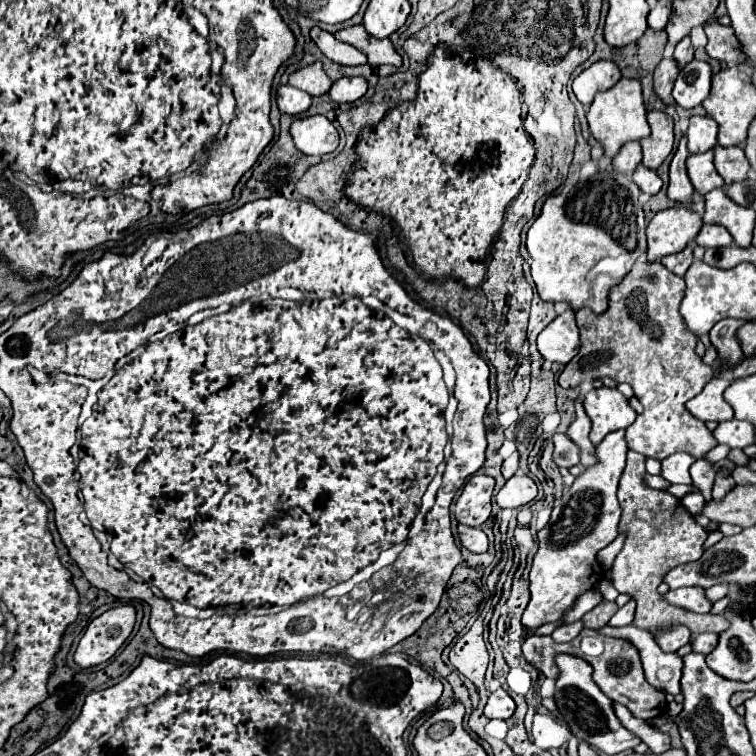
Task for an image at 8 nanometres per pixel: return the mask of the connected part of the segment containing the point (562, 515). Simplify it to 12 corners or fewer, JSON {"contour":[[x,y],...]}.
{"contour":[[623,431],[539,531],[523,625],[559,621],[617,537]]}

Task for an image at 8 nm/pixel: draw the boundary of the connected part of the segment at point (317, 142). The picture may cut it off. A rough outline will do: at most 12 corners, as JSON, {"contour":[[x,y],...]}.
{"contour":[[323,115],[293,119],[289,133],[305,155],[331,153],[337,129]]}

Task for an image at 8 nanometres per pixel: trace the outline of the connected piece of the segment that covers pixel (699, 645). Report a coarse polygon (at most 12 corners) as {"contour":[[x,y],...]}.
{"contour":[[701,633],[691,639],[695,653],[707,655],[717,645],[717,633]]}

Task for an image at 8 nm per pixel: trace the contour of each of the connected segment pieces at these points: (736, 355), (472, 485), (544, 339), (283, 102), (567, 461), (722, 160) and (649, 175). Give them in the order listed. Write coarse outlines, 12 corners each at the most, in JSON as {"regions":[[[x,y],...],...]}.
{"regions":[[[719,321],[711,331],[717,349],[715,373],[721,375],[743,359],[737,339],[747,321]],[[473,475],[455,501],[461,525],[481,527],[491,515],[495,479]],[[567,309],[537,337],[551,363],[569,363],[579,347],[575,313]],[[281,85],[277,107],[281,113],[301,115],[311,105],[311,95]],[[565,433],[553,435],[553,463],[579,463],[579,449]],[[717,145],[715,167],[727,185],[747,179],[741,147]],[[645,167],[633,173],[633,181],[643,193],[661,191],[657,173]]]}

